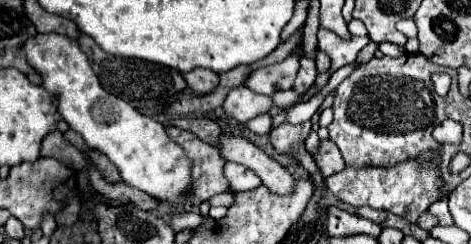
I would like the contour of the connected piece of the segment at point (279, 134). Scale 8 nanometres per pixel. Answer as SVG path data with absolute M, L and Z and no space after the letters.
M285 122L281 128L271 130L269 136L271 136L271 144L275 146L275 150L279 154L285 154L289 148L297 148L299 142L303 142L309 132L311 132L311 122L305 122L299 126Z

